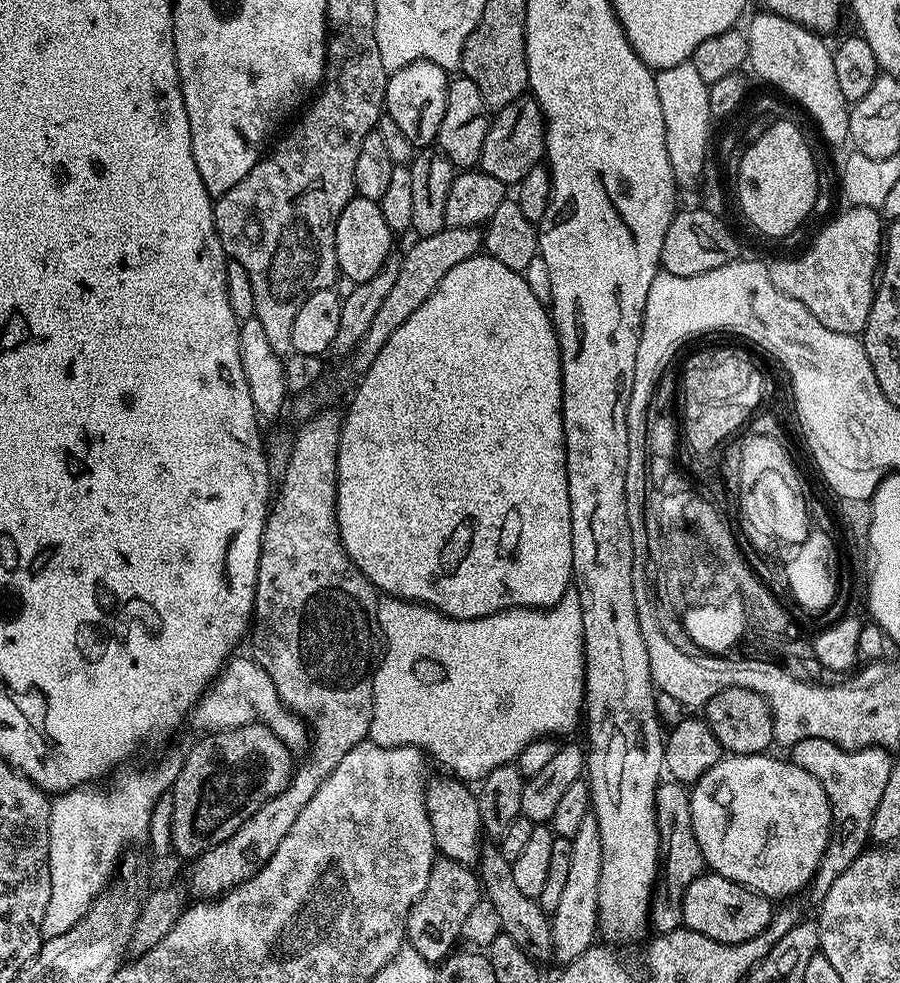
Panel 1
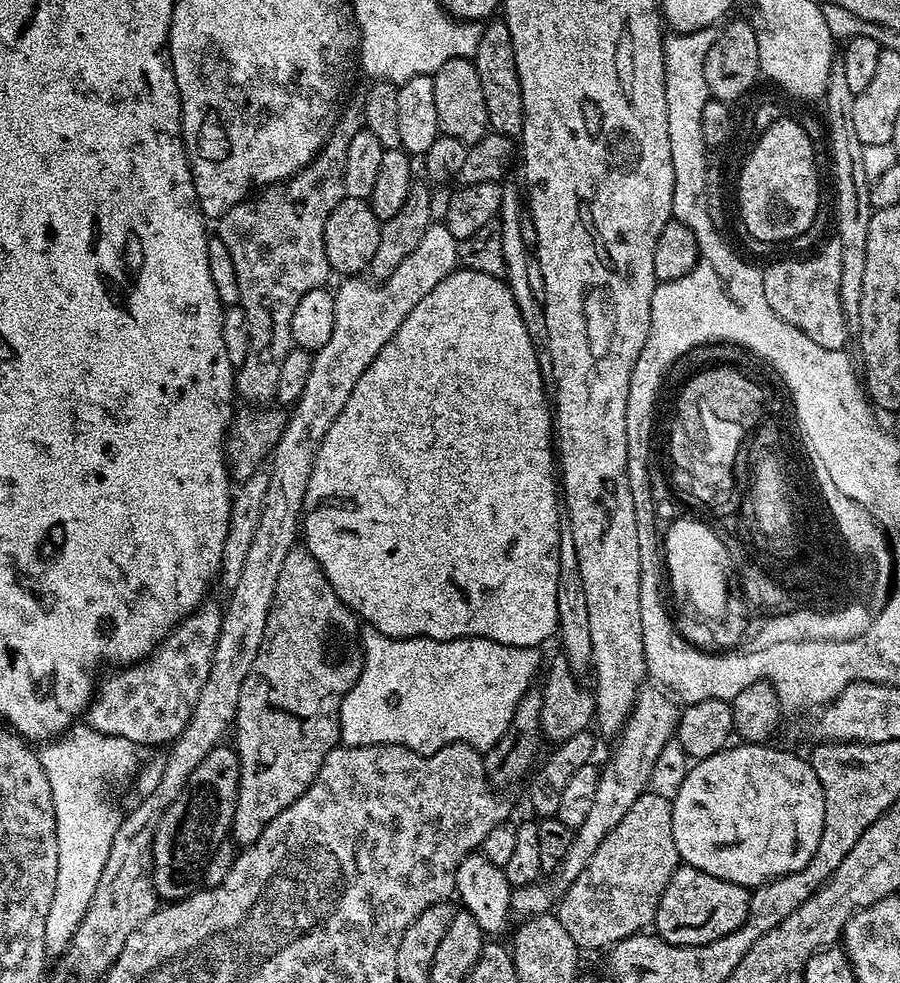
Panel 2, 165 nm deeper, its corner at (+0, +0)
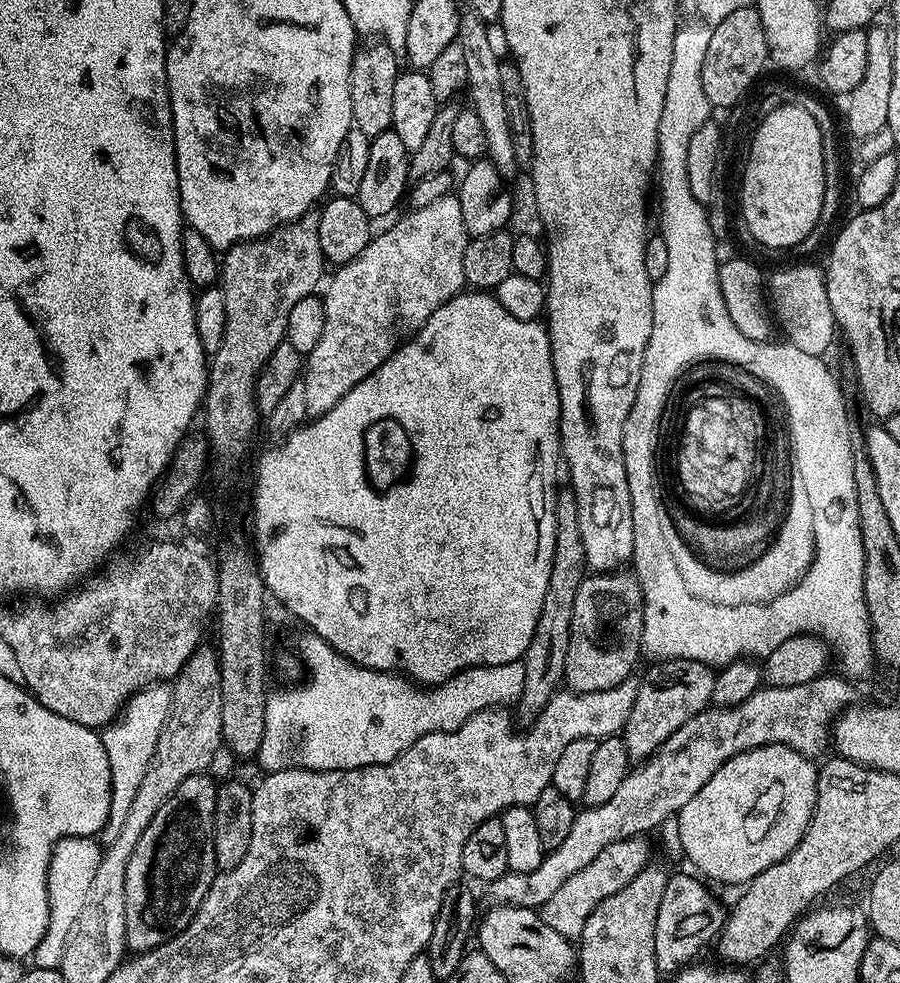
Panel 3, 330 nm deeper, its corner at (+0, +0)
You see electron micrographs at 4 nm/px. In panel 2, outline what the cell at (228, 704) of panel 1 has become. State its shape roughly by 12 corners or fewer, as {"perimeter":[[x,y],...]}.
{"perimeter":[[221,605],[101,679],[87,723],[171,745],[210,674]]}

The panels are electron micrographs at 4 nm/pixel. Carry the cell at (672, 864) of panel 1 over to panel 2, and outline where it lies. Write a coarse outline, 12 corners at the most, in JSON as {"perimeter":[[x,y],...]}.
{"perimeter":[[647,790],[558,900],[581,950],[651,929],[681,864]]}

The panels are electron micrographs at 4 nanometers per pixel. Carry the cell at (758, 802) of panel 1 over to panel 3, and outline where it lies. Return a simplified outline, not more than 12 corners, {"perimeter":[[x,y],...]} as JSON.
{"perimeter":[[730,758],[676,816],[701,877],[747,884],[802,842],[817,765]]}

